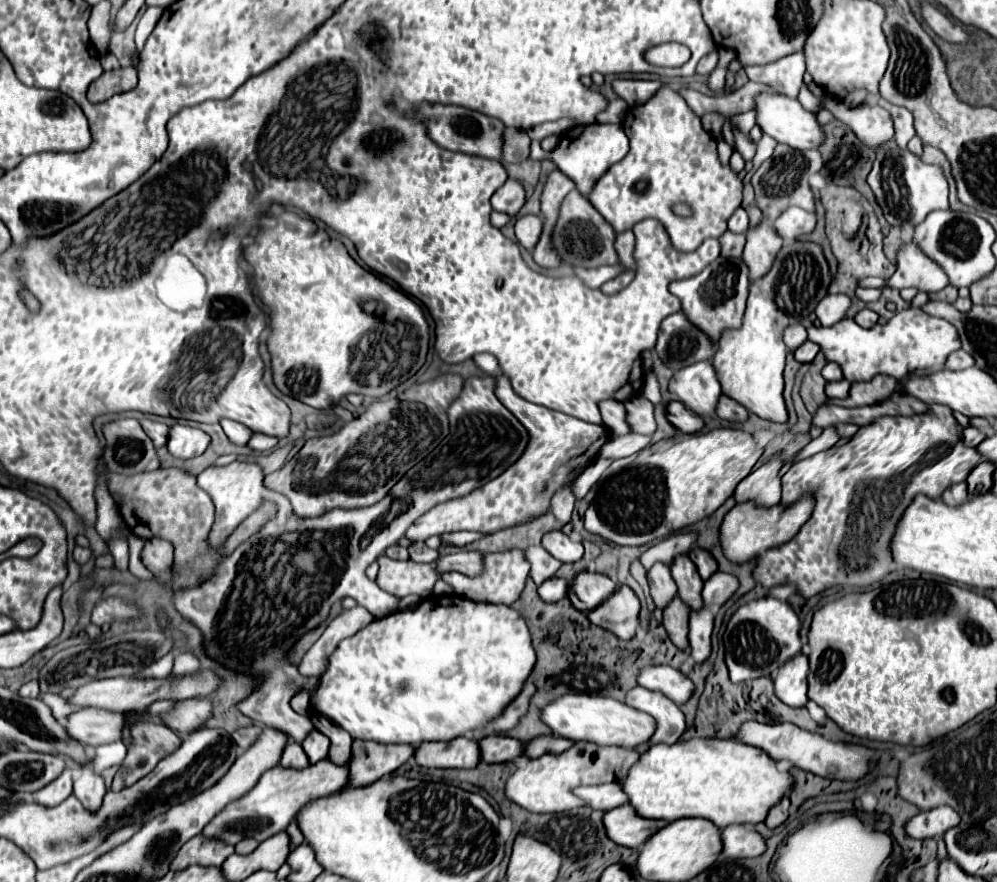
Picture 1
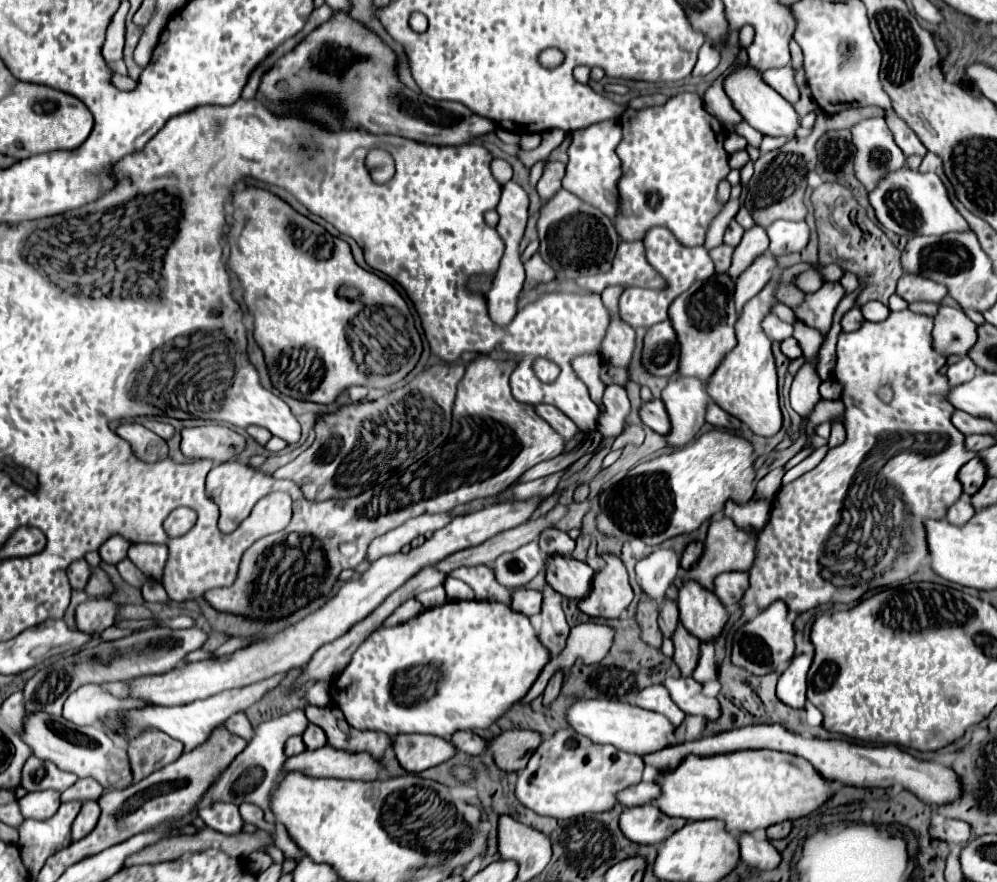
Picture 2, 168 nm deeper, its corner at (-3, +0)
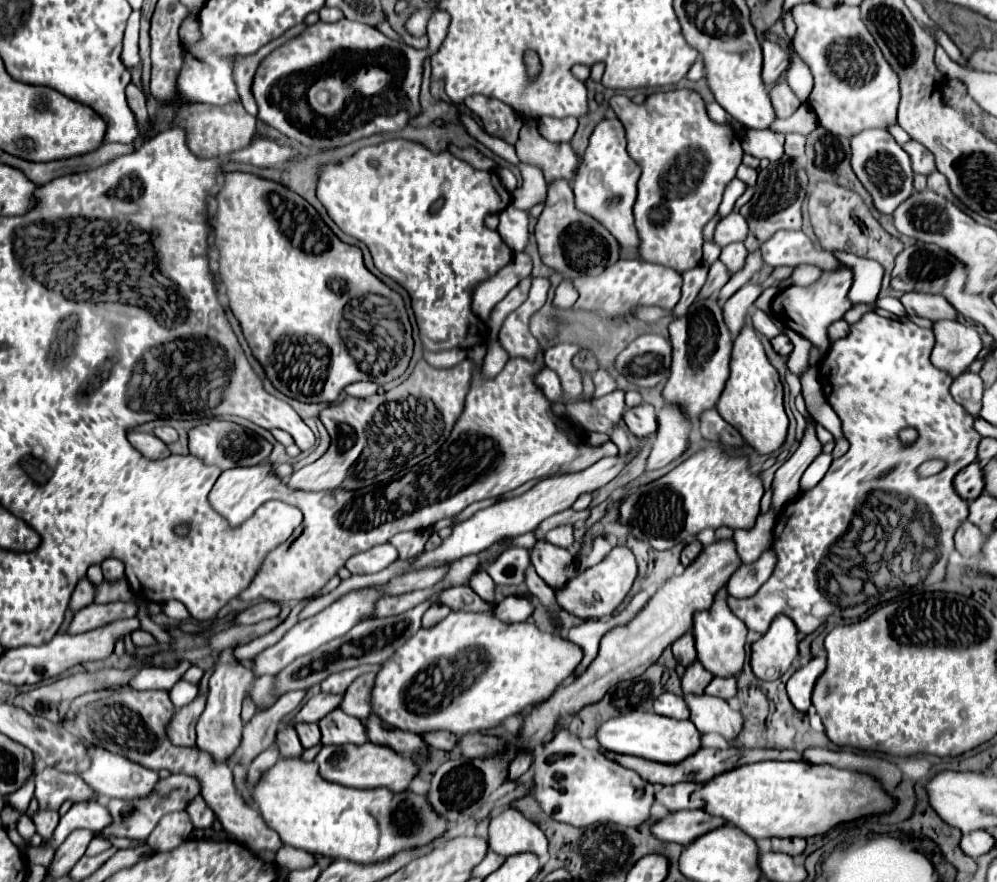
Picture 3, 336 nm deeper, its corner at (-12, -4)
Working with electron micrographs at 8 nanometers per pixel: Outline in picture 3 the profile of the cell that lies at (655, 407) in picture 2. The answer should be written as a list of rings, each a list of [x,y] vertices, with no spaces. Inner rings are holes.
[[[639,404],[635,408],[625,410],[623,414],[623,422],[627,424],[627,430],[637,436],[637,438],[645,438],[645,436],[653,436],[657,432],[657,418],[655,418],[655,410],[649,404]]]

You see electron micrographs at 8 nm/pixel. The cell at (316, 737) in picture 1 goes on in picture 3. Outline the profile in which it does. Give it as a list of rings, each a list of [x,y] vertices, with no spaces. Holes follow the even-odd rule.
[[[301,722],[301,724],[295,726],[295,730],[297,730],[297,736],[301,738],[301,746],[303,748],[311,748],[311,746],[319,744],[319,740],[321,740],[321,732],[319,732],[317,724]]]

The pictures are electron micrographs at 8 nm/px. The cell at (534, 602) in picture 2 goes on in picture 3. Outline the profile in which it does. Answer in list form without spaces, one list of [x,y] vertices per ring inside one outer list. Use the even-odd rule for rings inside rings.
[[[517,596],[503,598],[493,610],[493,616],[501,618],[503,622],[525,622],[531,614],[533,614],[533,608],[529,600],[517,598]]]

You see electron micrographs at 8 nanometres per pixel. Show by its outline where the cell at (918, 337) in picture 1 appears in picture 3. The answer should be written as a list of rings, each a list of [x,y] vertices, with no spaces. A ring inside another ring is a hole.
[[[867,312],[857,324],[851,326],[849,336],[829,346],[823,362],[819,362],[819,376],[827,402],[843,422],[843,434],[851,442],[851,450],[839,460],[833,460],[831,468],[815,488],[801,492],[781,510],[773,528],[773,548],[779,562],[771,578],[757,590],[757,594],[749,598],[727,596],[729,608],[739,620],[745,622],[749,630],[765,634],[773,618],[779,614],[789,616],[797,630],[803,634],[815,632],[821,624],[825,624],[829,614],[837,614],[841,618],[859,618],[881,604],[881,598],[885,598],[885,590],[873,590],[873,594],[863,592],[861,596],[845,596],[845,582],[863,582],[861,576],[867,574],[873,574],[873,582],[865,582],[865,586],[891,586],[891,598],[901,596],[915,586],[931,586],[945,578],[947,558],[955,548],[953,534],[969,514],[969,504],[955,494],[953,478],[961,468],[977,460],[977,446],[981,436],[973,428],[973,416],[969,416],[949,394],[953,378],[931,364],[929,356],[933,342],[933,330],[921,328],[913,322],[889,320],[875,312]],[[909,426],[919,432],[919,438],[913,446],[901,446],[897,432]],[[931,458],[945,460],[947,468],[937,476],[919,478],[915,472],[917,466]],[[889,468],[895,468],[895,474],[887,474],[883,480],[879,480],[881,472]],[[857,512],[873,514],[871,518],[865,518],[865,528],[857,530],[859,542],[855,542],[855,538],[847,538],[851,534],[851,522]]]

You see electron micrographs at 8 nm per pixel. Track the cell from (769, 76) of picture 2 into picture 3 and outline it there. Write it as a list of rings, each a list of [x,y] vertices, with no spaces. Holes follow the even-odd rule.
[[[787,82],[775,84],[769,92],[769,98],[773,102],[773,110],[775,110],[777,118],[789,118],[801,106],[801,100],[793,94],[793,90],[789,88]]]

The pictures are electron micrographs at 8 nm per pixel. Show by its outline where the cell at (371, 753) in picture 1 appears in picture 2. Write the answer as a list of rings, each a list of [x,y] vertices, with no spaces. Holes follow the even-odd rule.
[[[306,706],[306,718],[320,726],[326,736],[328,744],[332,744],[338,750],[356,754],[356,752],[368,752],[376,760],[382,760],[386,750],[392,748],[392,736],[380,734],[380,732],[360,732],[344,722],[344,716],[340,714],[338,708],[328,706],[328,708],[316,708],[316,706]]]

